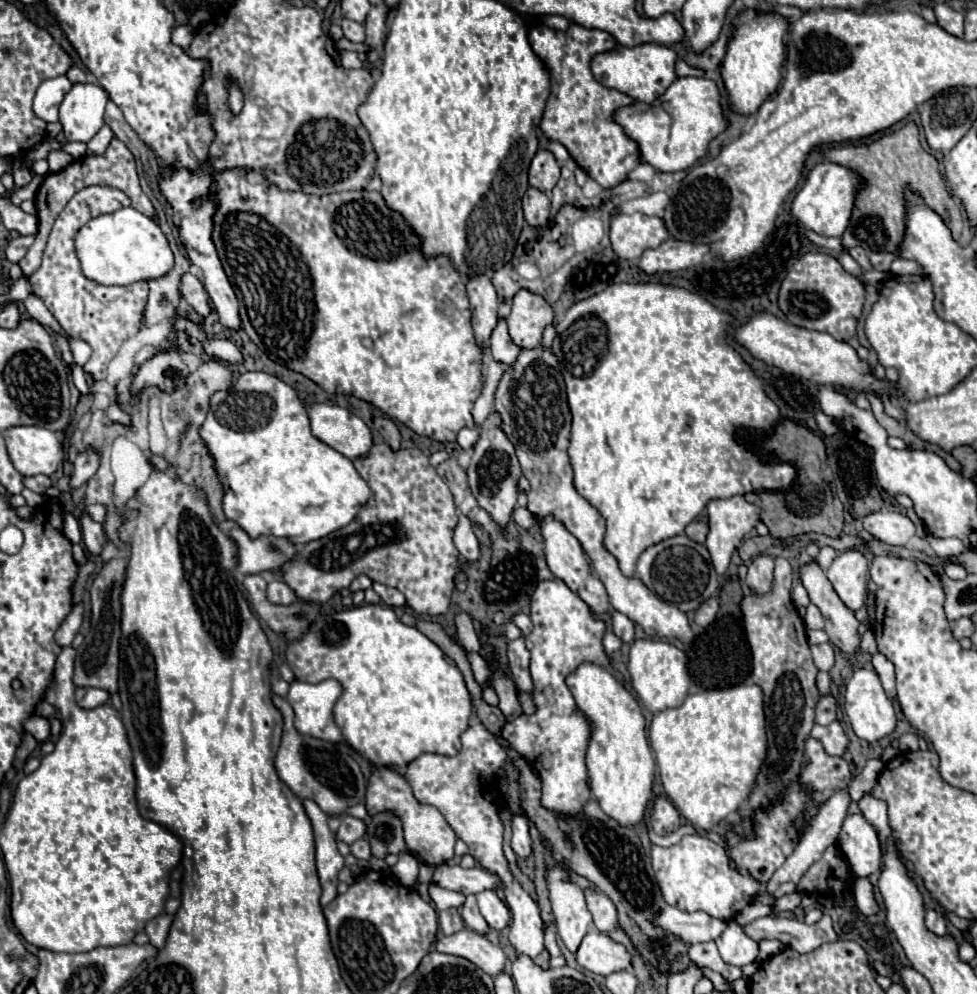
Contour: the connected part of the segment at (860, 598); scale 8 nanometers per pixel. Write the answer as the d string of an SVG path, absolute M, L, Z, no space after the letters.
M860 549L842 551L826 571L838 597L848 609L860 609L866 599L868 559Z

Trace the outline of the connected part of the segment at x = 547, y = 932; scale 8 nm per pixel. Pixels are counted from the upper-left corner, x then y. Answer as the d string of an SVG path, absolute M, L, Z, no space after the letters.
M549 923L544 929L544 947L550 951L550 955L561 955L557 935L558 931L555 923Z

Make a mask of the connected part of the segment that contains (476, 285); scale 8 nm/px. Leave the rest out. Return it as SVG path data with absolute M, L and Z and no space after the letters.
M486 275L468 277L466 293L472 305L472 325L476 339L486 347L492 329L498 323L498 295L492 281Z

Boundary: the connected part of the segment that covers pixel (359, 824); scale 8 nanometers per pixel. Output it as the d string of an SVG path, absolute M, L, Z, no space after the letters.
M344 815L344 817L340 819L340 827L338 827L338 831L336 831L336 839L350 845L350 843L354 843L356 839L364 837L364 833L366 833L364 821L360 821L360 819L356 819L356 817L350 817L350 815Z

